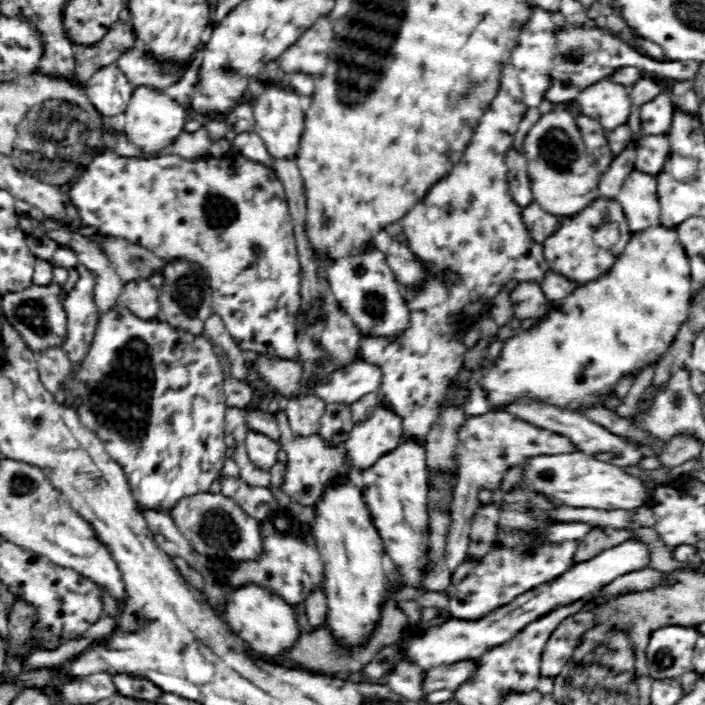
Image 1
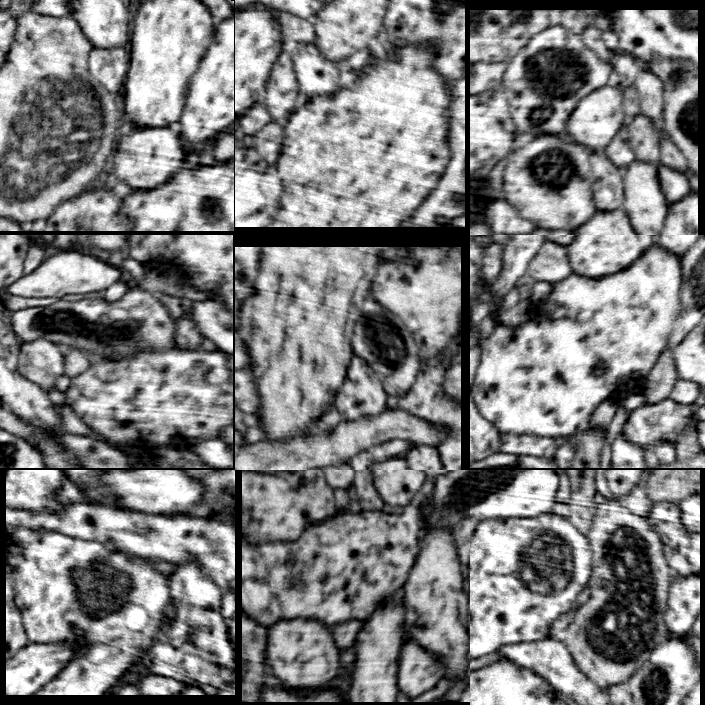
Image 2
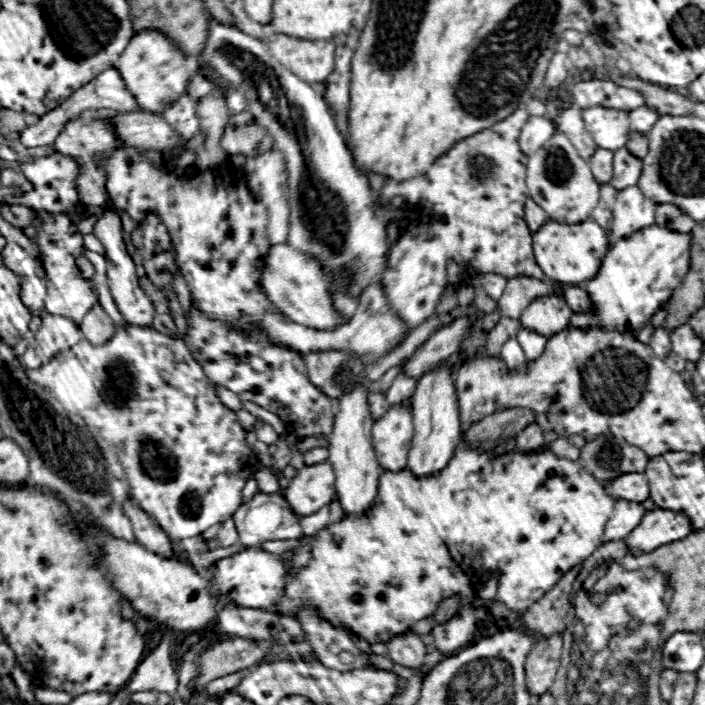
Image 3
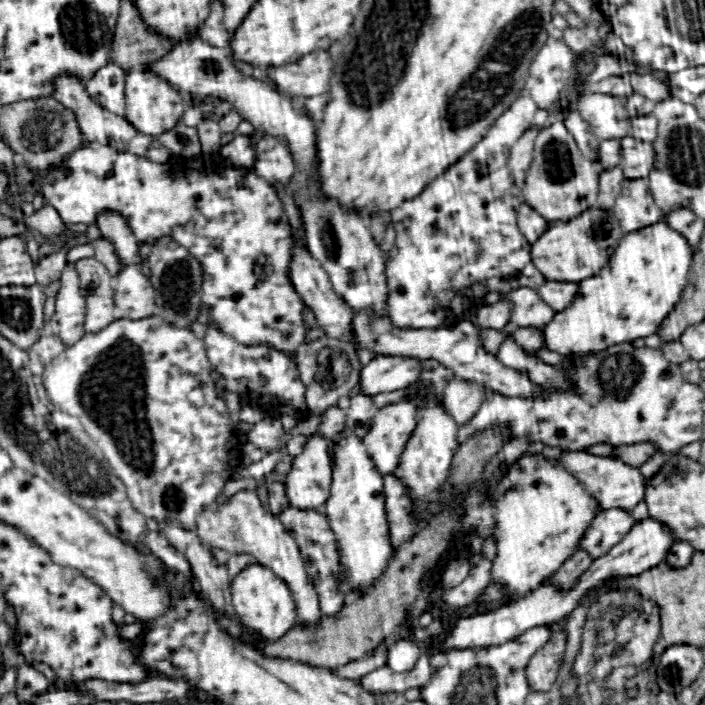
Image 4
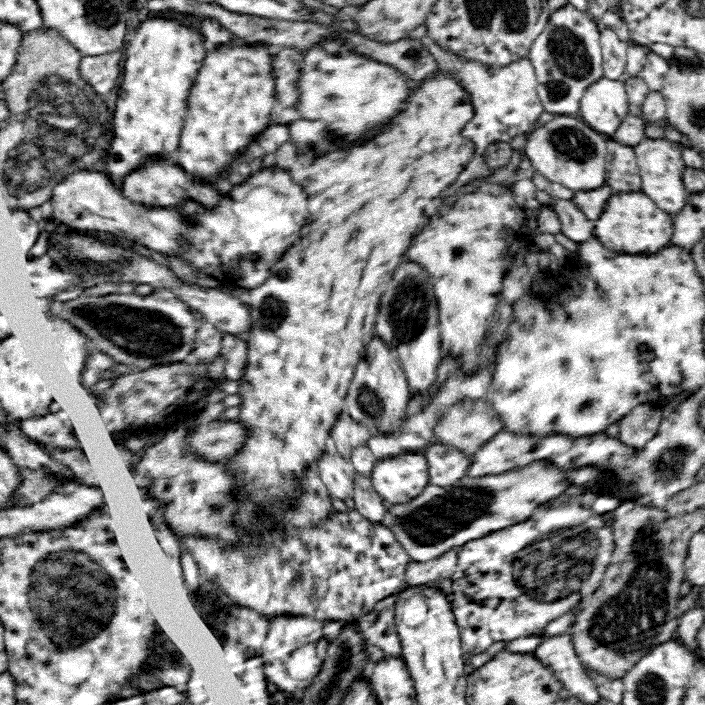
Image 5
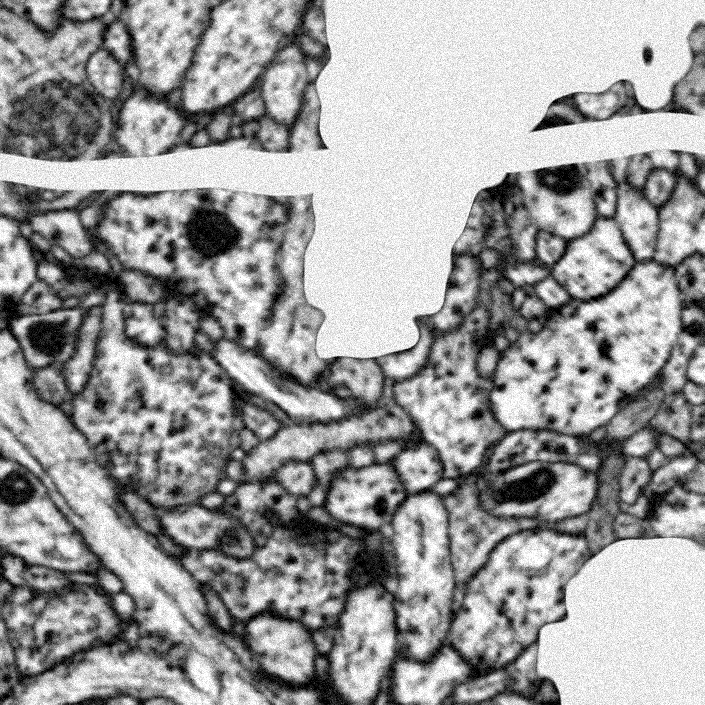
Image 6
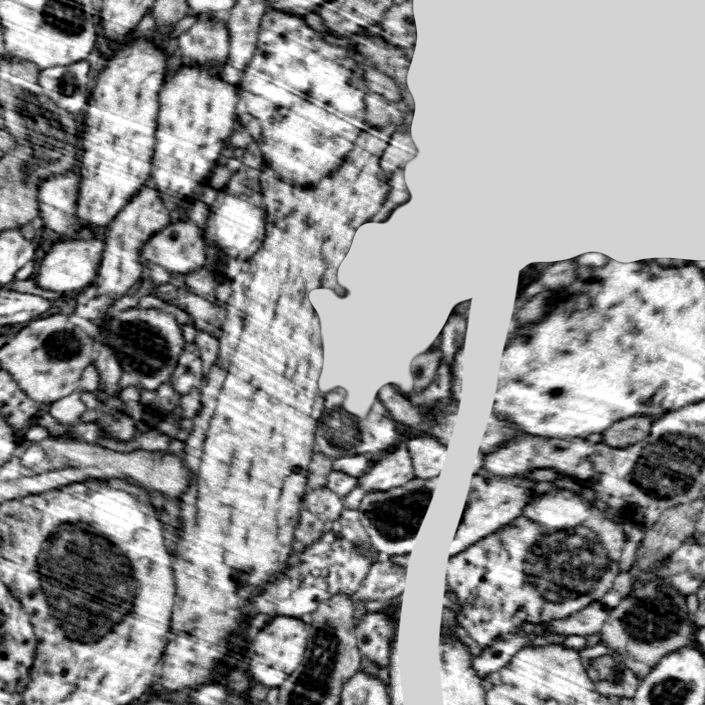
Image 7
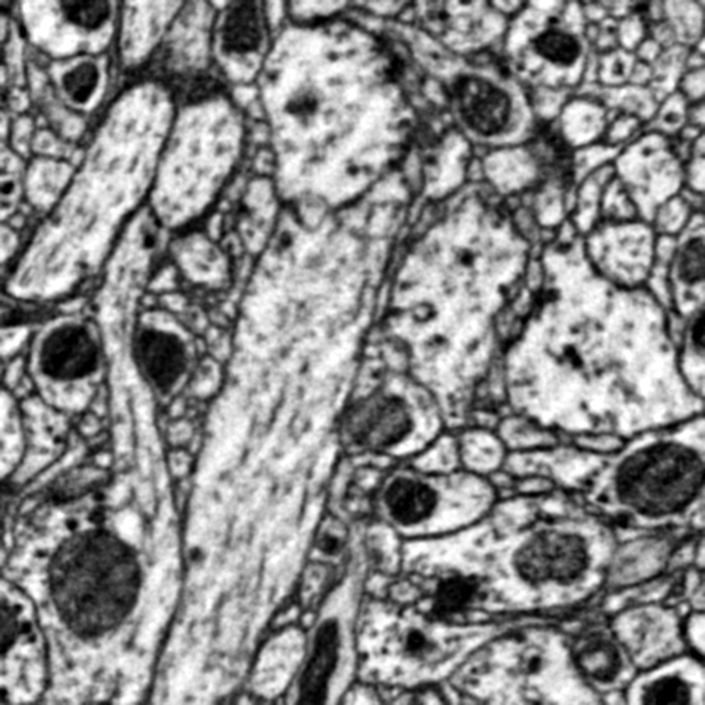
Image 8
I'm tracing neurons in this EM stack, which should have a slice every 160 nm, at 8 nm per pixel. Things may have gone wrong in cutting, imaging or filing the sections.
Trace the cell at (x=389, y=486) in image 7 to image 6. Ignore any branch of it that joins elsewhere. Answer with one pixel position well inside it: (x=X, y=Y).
(x=367, y=498)

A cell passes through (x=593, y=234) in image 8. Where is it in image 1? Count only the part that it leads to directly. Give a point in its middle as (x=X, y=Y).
(x=572, y=250)

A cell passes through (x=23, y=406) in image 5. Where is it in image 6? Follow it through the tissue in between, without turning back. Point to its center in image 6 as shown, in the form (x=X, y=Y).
(x=50, y=383)

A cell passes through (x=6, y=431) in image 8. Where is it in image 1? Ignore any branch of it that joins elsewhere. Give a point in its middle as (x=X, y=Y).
(x=15, y=502)

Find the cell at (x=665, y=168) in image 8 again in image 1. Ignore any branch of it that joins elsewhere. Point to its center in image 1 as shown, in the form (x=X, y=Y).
(x=639, y=194)

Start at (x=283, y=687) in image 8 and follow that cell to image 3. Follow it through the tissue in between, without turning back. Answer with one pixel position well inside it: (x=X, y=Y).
(x=255, y=577)

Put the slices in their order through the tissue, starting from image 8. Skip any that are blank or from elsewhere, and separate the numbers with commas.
8, 7, 5, 2, 6, 1, 4, 3

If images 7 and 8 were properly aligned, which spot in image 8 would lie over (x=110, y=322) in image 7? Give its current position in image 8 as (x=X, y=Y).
(x=112, y=326)

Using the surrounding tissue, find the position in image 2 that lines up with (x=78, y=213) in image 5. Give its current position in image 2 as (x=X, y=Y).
(x=67, y=226)

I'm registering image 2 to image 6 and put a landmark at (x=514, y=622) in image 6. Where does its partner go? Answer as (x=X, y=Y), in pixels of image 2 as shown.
(x=511, y=599)

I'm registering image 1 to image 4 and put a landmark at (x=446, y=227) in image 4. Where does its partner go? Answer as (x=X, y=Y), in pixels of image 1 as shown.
(x=447, y=226)

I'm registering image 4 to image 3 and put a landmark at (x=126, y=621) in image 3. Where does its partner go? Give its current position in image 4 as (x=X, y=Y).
(x=123, y=616)

